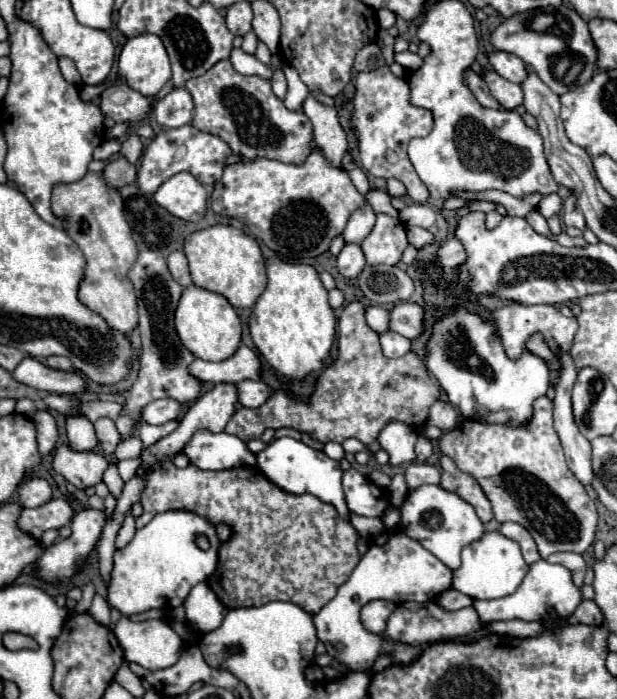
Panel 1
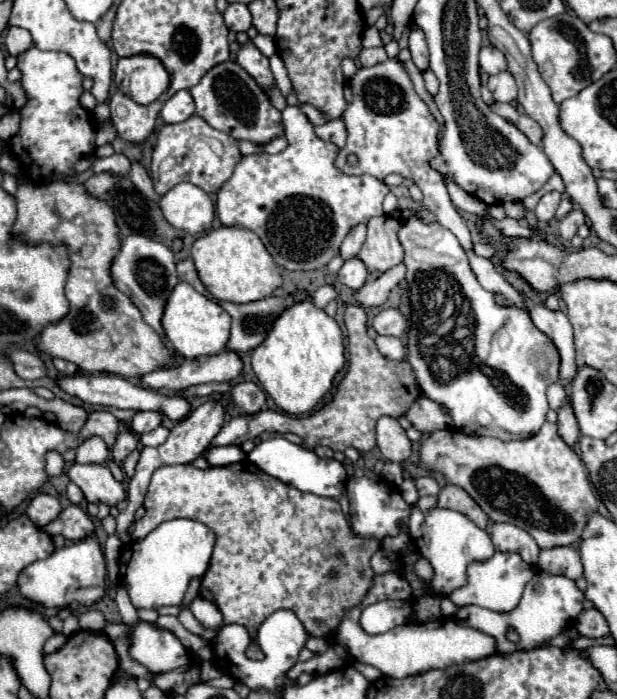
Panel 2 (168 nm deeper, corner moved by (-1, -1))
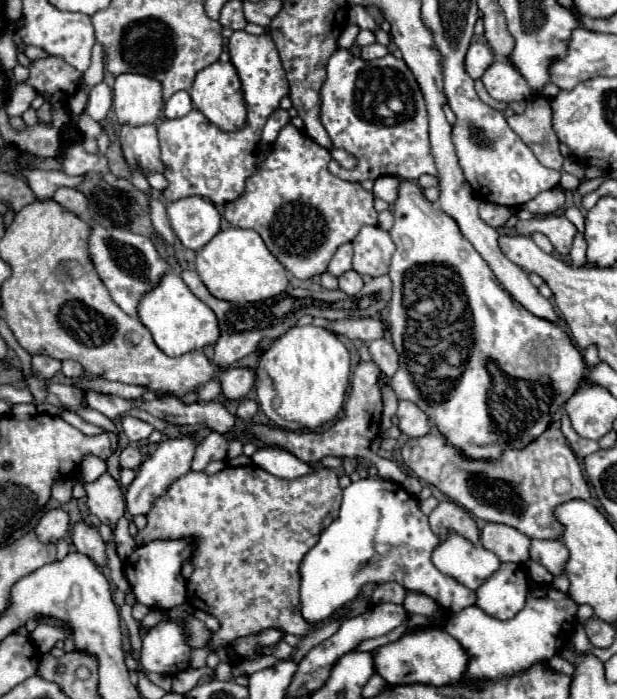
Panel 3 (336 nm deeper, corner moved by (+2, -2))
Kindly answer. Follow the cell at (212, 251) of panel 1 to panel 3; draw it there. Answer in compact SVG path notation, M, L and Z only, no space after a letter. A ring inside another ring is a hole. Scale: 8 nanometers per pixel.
M243 228L221 230L197 252L195 268L203 284L215 298L237 304L273 298L285 292L285 288L289 286L285 268L265 248L261 236L255 230L243 230Z

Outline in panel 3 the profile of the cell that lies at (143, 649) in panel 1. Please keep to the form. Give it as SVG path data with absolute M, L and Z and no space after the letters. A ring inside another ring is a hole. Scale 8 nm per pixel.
M179 606L169 612L169 618L165 622L153 626L145 634L141 648L141 666L147 672L175 676L189 666L191 648L185 644L185 632L179 624L187 616L189 612L185 606Z

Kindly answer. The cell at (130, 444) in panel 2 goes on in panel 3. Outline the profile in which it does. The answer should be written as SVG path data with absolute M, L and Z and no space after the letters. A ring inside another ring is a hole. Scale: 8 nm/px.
M135 446L123 448L121 454L119 454L119 462L121 462L121 468L137 470L139 464L141 464L141 452L139 452L139 448L135 448Z

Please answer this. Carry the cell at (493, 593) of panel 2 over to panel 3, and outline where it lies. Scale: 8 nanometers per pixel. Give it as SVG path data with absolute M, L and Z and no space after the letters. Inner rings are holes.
M503 562L499 570L477 588L475 604L497 620L509 620L525 606L527 590L529 578L525 566Z

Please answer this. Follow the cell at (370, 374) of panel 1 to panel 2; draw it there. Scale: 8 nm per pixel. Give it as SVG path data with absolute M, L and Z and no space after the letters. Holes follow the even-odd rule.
M350 305L344 313L348 329L348 351L350 367L348 375L340 381L334 399L324 405L320 411L306 417L292 417L282 411L262 409L256 415L238 415L228 421L220 433L212 439L212 447L222 445L242 445L248 439L254 439L262 433L294 433L302 439L302 447L314 451L318 445L326 445L332 451L346 451L348 447L368 453L376 445L376 421L382 415L402 417L406 409L420 397L412 367L408 361L390 361L380 355L376 343L366 335L366 313L360 305Z

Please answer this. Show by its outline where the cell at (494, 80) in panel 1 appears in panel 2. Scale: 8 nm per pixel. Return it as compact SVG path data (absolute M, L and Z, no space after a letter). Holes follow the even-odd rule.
M500 71L496 75L490 75L488 89L492 91L494 99L500 103L512 103L512 101L516 101L516 95L518 95L516 81L512 79L512 75L508 71Z

